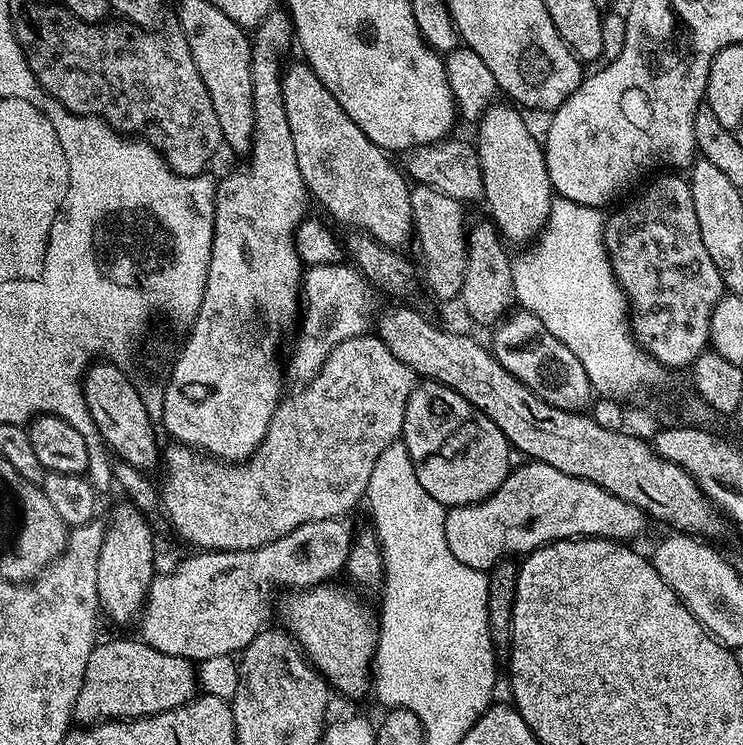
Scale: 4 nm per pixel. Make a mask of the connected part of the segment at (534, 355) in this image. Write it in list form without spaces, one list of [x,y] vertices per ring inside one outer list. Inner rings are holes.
[[[512,310],[491,331],[490,351],[496,361],[506,366],[518,382],[530,386],[538,398],[567,412],[584,412],[591,405],[594,389],[592,379],[586,374],[586,366],[578,362],[574,350],[570,350],[566,342],[554,338],[554,334],[546,330],[542,318],[523,310]]]

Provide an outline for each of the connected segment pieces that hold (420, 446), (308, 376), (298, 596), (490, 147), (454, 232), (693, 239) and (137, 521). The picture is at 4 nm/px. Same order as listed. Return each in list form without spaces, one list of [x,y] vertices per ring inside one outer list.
[[[424,380],[412,389],[404,407],[402,442],[410,450],[422,490],[445,509],[477,504],[494,494],[510,471],[510,445],[502,430],[450,386]]]
[[[351,263],[322,264],[308,268],[302,276],[302,320],[304,325],[297,327],[296,341],[292,344],[292,353],[286,356],[286,376],[297,380],[303,386],[312,380],[322,362],[342,342],[355,336],[365,335],[369,331],[368,323],[373,323],[372,312],[373,289],[367,280]]]
[[[325,582],[316,584],[312,588],[288,590],[279,597],[278,612],[283,631],[287,632],[297,644],[300,651],[308,657],[308,663],[328,681],[329,689],[341,692],[352,700],[360,700],[369,695],[372,683],[372,661],[376,654],[376,637],[378,635],[378,616],[360,601],[361,593],[351,587],[343,588],[340,582]]]
[[[494,102],[478,121],[480,133],[474,147],[480,156],[484,179],[483,203],[488,204],[490,219],[505,241],[531,241],[543,232],[554,199],[552,183],[546,170],[544,150],[538,136],[528,129],[525,113],[511,103]]]
[[[416,184],[410,198],[412,227],[415,243],[420,243],[420,256],[424,259],[422,276],[428,279],[428,288],[440,300],[459,297],[466,274],[468,257],[468,228],[464,224],[465,205],[425,184]]]
[[[672,174],[676,176],[660,176],[657,180],[652,180],[645,186],[644,192],[640,192],[633,198],[629,204],[621,203],[613,216],[609,215],[604,221],[604,245],[608,251],[608,261],[612,263],[612,272],[616,280],[622,286],[624,295],[628,297],[628,311],[630,313],[630,323],[632,326],[632,335],[636,337],[636,343],[657,360],[663,364],[665,369],[672,368],[687,369],[695,360],[705,352],[709,347],[709,336],[711,334],[711,314],[712,307],[718,303],[720,297],[725,295],[726,289],[722,282],[722,274],[718,274],[714,261],[710,258],[710,253],[706,251],[706,245],[702,243],[702,234],[698,230],[698,217],[694,215],[694,198],[688,185],[688,180],[683,175]]]
[[[123,502],[112,514],[114,519],[107,523],[104,541],[98,554],[98,598],[103,613],[111,614],[118,622],[126,622],[139,613],[148,587],[152,584],[156,564],[156,544],[152,541],[149,521],[144,513],[130,502]]]

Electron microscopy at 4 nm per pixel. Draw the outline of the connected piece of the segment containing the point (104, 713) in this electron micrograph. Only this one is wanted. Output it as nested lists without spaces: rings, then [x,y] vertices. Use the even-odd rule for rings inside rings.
[[[133,638],[133,640],[108,640],[97,643],[93,647],[90,654],[90,662],[86,662],[86,674],[82,678],[82,690],[78,690],[78,698],[76,699],[76,705],[72,711],[75,723],[80,726],[91,726],[93,724],[101,723],[102,718],[104,720],[136,720],[140,716],[153,716],[159,712],[165,712],[166,710],[174,710],[175,708],[181,708],[184,704],[190,703],[191,700],[197,695],[198,692],[198,668],[193,661],[182,658],[181,656],[171,656],[170,654],[162,654],[158,650],[154,650],[149,644],[144,643],[139,638]]]

